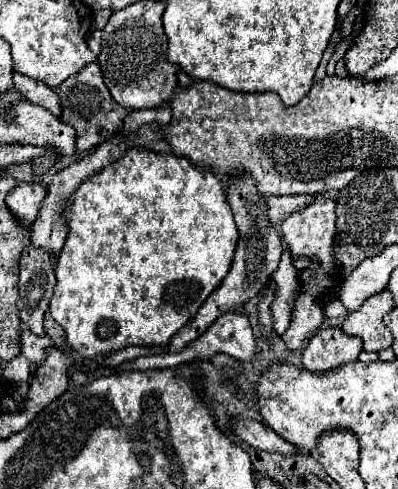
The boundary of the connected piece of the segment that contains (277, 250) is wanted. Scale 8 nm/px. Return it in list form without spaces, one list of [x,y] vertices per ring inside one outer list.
[[[243,177],[241,181],[227,181],[225,187],[229,205],[233,209],[235,215],[235,223],[239,229],[239,243],[235,249],[235,259],[233,265],[225,277],[225,281],[221,281],[221,285],[207,297],[205,305],[201,305],[199,313],[193,317],[193,321],[189,321],[179,333],[177,337],[173,337],[173,341],[169,341],[169,345],[165,345],[165,353],[177,353],[181,351],[185,345],[193,343],[197,337],[201,337],[211,323],[227,313],[227,311],[239,311],[249,299],[257,297],[259,291],[263,289],[267,277],[277,269],[279,265],[279,257],[281,257],[281,239],[275,231],[275,227],[267,221],[267,205],[265,199],[255,191],[255,185],[249,177]]]

